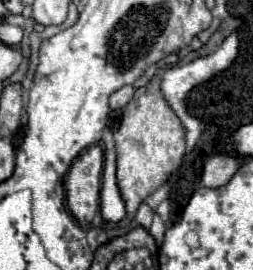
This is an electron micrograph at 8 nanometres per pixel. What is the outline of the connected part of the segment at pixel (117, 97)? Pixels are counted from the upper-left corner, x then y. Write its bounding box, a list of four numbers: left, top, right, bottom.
[110,85,134,109]

